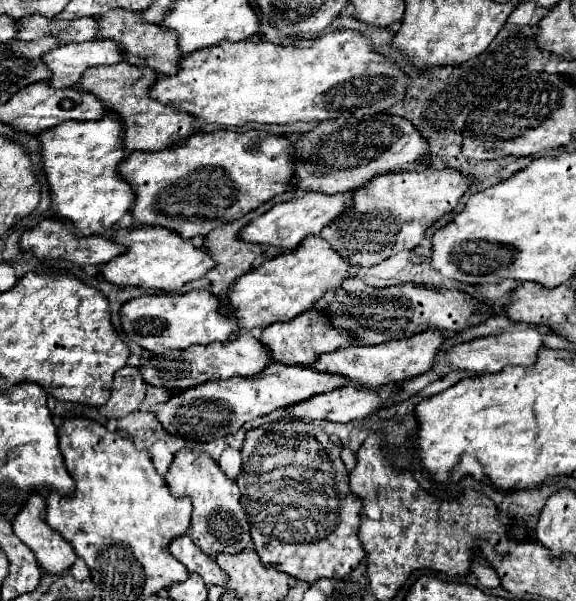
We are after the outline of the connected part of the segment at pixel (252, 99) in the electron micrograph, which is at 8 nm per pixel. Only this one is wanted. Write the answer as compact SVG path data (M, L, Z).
M333 31L317 39L301 39L289 47L239 41L195 51L179 59L175 75L159 77L149 95L205 123L241 127L249 121L287 123L287 119L325 121L339 115L369 115L401 101L407 85L409 79L403 71L383 61L365 35Z

